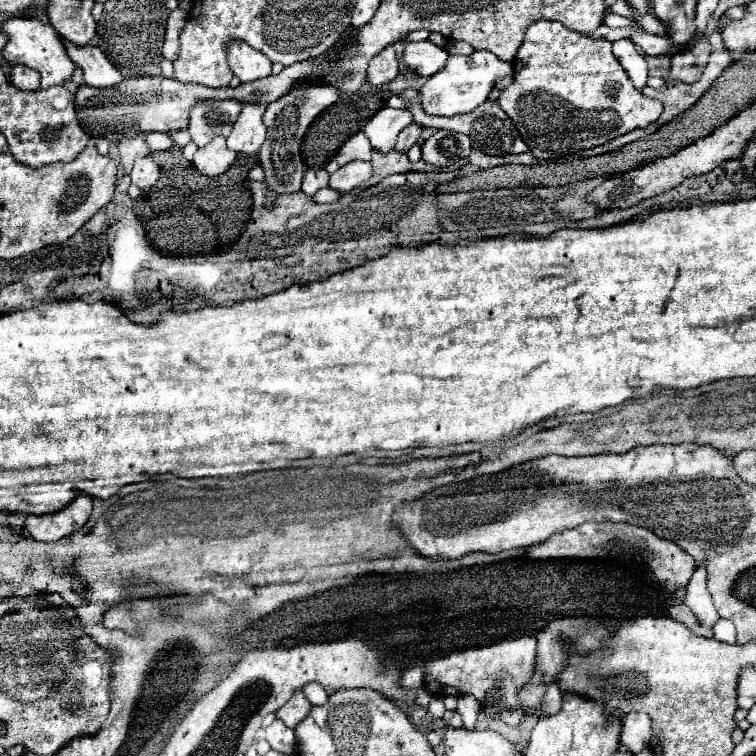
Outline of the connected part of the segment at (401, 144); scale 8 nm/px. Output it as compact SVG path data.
M412 123L412 125L408 125L408 127L404 127L402 131L400 131L400 135L398 135L398 143L396 143L396 151L402 151L402 153L406 153L414 143L418 143L418 137L420 137L420 133L422 133L422 127L420 125L416 125L416 123Z

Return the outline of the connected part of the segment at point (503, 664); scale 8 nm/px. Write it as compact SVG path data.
M522 637L518 641L502 641L494 647L478 647L478 649L464 649L458 653L452 653L444 659L434 659L424 665L424 687L436 695L474 695L480 707L494 709L486 711L488 717L500 717L502 709L526 709L528 713L536 717L554 715L560 711L562 695L558 687L546 689L540 707L524 707L518 701L518 689L522 685L528 685L536 673L536 639Z

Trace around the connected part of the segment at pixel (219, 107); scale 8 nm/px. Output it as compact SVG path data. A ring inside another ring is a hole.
M202 101L190 113L190 135L198 147L208 145L214 137L228 137L242 105L238 101Z

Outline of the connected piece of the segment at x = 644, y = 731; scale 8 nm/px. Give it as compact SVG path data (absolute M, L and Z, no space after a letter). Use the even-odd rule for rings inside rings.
M628 713L620 723L620 743L628 745L632 753L638 753L640 749L646 749L650 743L650 717L646 713Z

